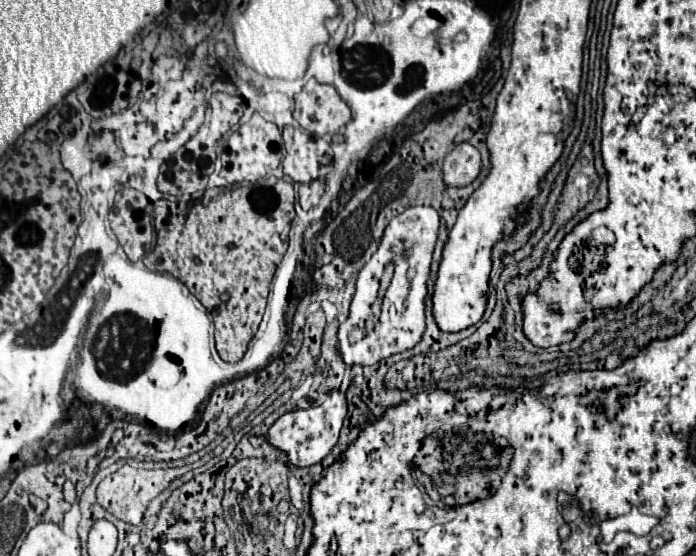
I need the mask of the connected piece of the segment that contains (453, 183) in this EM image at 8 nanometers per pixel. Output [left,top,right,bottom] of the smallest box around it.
[443,143,481,187]

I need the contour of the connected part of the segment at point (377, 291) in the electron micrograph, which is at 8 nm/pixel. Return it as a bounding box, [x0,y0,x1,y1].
[339,207,437,365]

